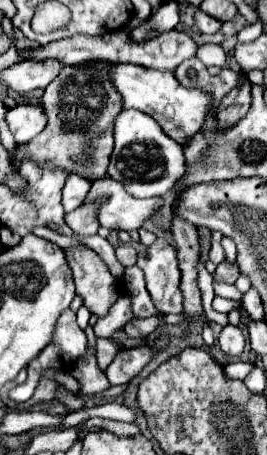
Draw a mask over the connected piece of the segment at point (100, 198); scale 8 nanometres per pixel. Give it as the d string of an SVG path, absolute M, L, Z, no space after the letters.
M105 178L93 182L83 204L91 204L95 208L99 226L131 232L139 230L143 220L149 218L161 206L161 198L133 198L125 192L121 182Z

